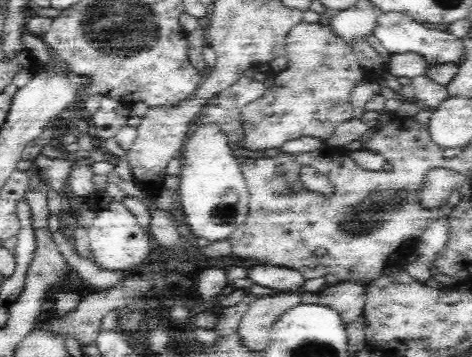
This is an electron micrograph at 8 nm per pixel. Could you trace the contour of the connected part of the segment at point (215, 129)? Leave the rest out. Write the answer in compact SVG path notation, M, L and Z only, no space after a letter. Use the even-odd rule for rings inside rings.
M198 123L190 131L190 139L182 149L180 161L180 207L186 215L186 221L196 237L208 241L230 239L238 227L248 217L250 189L246 177L240 169L238 157L232 153L230 139L218 123Z

